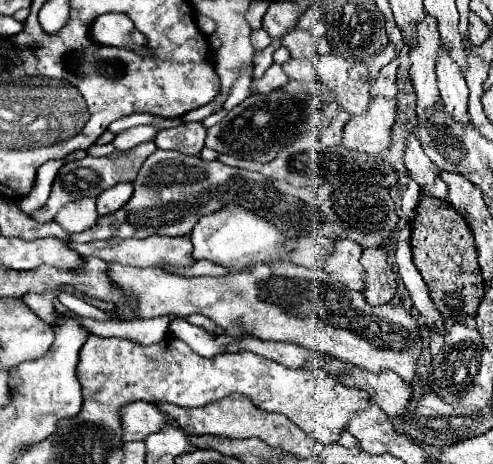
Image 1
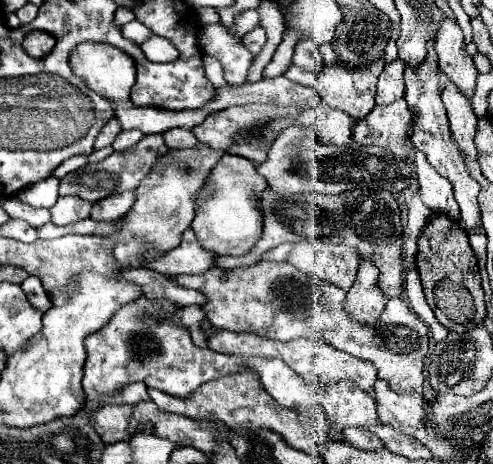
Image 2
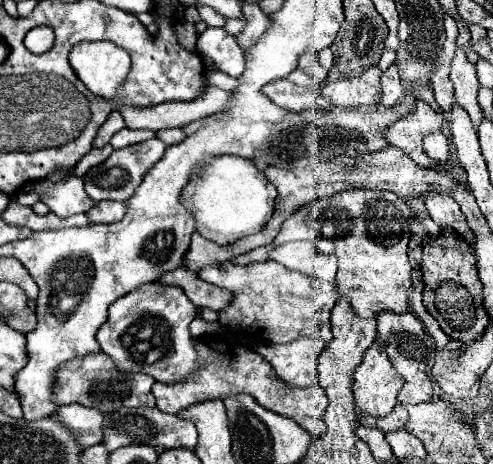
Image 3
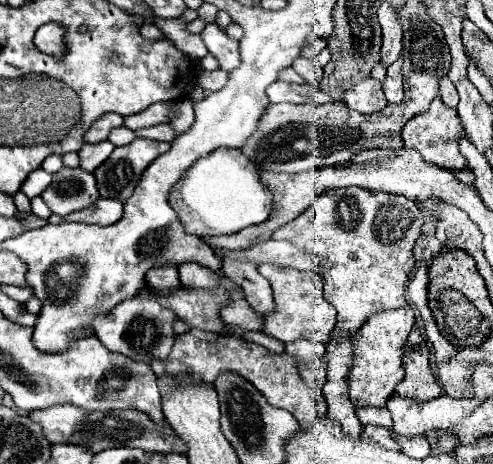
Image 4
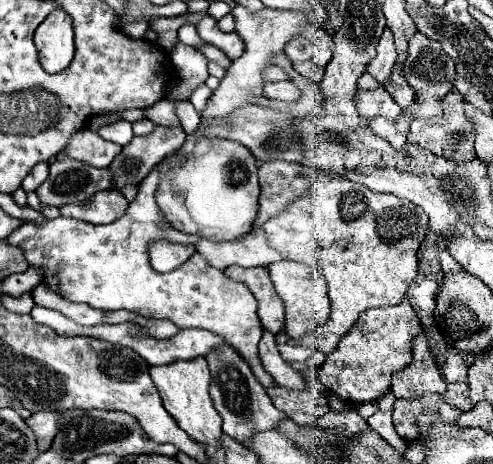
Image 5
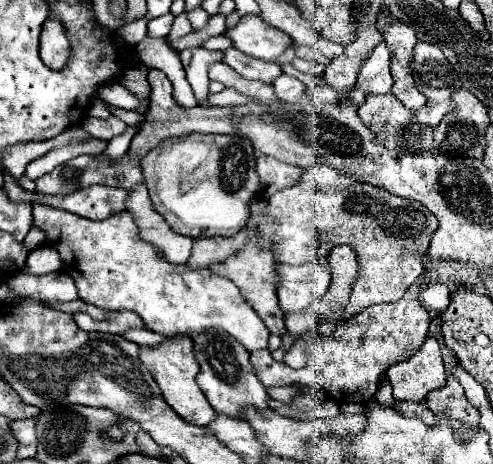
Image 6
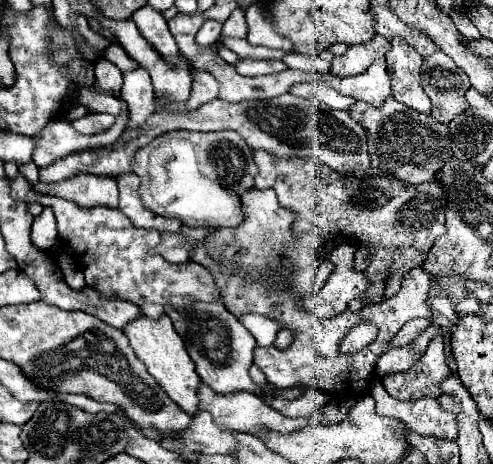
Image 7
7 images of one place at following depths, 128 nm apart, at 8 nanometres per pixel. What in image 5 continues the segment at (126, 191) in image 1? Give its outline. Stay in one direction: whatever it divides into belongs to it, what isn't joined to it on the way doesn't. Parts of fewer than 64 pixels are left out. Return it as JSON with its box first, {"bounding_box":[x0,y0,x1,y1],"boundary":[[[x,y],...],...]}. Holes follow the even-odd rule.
{"bounding_box":[60,190,128,224],"boundary":[[[104,190],[96,192],[88,200],[80,204],[66,204],[60,208],[62,216],[76,218],[88,224],[110,224],[124,216],[128,208],[128,200],[118,190]]]}

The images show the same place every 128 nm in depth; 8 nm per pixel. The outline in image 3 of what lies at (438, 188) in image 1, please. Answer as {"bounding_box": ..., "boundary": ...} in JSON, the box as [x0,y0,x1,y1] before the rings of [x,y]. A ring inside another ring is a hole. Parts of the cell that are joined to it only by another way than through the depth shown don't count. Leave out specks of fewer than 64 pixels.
{"bounding_box":[424,192,474,244],"boundary":[[[436,192],[436,194],[424,196],[424,202],[426,202],[426,208],[428,208],[432,220],[440,228],[452,228],[460,236],[464,236],[466,242],[470,242],[470,244],[474,242],[474,234],[468,228],[468,224],[464,220],[464,214],[462,214],[460,206],[456,204],[456,200],[452,196],[442,194],[442,192]]]}

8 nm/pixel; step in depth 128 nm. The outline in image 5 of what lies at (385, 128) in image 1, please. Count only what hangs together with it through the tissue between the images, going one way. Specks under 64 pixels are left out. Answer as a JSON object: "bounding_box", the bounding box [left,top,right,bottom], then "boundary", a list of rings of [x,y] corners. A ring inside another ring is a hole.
{"bounding_box":[408,92,476,162],"boundary":[[[448,92],[442,98],[442,114],[440,116],[430,118],[430,120],[424,120],[424,118],[412,120],[410,132],[408,132],[408,142],[430,150],[436,156],[444,156],[444,158],[456,160],[456,162],[476,158],[476,152],[474,152],[474,128],[472,128],[472,122],[464,116],[462,102],[464,102],[464,96],[460,92]]]}

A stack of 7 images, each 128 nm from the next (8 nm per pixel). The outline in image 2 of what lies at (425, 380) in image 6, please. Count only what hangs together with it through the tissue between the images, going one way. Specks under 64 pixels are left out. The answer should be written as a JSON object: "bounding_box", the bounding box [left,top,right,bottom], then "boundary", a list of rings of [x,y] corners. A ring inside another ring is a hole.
{"bounding_box":[172,260,428,392],"boundary":[[[262,260],[248,268],[214,270],[196,276],[172,278],[178,286],[192,288],[206,296],[202,310],[214,328],[230,332],[254,332],[266,338],[288,342],[294,338],[322,340],[336,350],[372,362],[380,380],[388,380],[394,390],[422,392],[422,368],[428,352],[426,324],[400,300],[390,298],[376,324],[354,322],[344,310],[346,290],[316,280],[288,262]]]}

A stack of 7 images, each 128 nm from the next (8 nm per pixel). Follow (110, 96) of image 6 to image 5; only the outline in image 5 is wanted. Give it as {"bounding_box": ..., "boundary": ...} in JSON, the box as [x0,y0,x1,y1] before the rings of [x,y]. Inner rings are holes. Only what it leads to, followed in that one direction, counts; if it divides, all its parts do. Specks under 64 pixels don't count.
{"bounding_box":[146,100,180,126],"boundary":[[[160,100],[158,104],[154,104],[152,108],[146,110],[148,120],[152,120],[158,126],[180,126],[180,118],[176,116],[176,108],[174,102],[170,100]]]}

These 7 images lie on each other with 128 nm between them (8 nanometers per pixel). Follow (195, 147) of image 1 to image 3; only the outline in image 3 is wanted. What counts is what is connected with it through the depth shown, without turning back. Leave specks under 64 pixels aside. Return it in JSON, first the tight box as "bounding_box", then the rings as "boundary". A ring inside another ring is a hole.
{"bounding_box":[156,128,186,146],"boundary":[[[168,128],[168,130],[160,130],[156,132],[156,136],[166,144],[166,146],[174,146],[174,144],[180,144],[186,134],[180,130],[180,128]]]}

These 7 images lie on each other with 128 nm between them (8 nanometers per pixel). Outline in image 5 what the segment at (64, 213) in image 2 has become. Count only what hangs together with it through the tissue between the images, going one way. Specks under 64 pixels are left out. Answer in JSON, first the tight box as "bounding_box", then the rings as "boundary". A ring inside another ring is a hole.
{"bounding_box":[36,160,112,206],"boundary":[[[80,160],[54,162],[50,166],[50,176],[36,190],[44,206],[64,206],[72,202],[84,202],[94,192],[108,190],[112,186],[110,172],[106,168],[92,168]]]}

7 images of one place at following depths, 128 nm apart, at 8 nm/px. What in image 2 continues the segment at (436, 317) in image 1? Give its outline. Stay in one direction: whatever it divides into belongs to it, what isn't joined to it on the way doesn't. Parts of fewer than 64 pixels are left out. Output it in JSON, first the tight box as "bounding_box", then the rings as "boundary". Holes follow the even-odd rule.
{"bounding_box":[404,268,448,340],"boundary":[[[412,268],[406,270],[406,274],[404,274],[404,286],[406,286],[406,296],[408,296],[408,300],[410,300],[412,310],[414,310],[414,312],[420,316],[420,320],[432,330],[432,334],[434,334],[436,340],[444,340],[446,334],[448,334],[448,330],[436,320],[432,308],[428,306],[428,302],[426,302],[426,298],[424,298],[422,284],[420,284],[420,276],[418,276],[416,270],[412,270]]]}

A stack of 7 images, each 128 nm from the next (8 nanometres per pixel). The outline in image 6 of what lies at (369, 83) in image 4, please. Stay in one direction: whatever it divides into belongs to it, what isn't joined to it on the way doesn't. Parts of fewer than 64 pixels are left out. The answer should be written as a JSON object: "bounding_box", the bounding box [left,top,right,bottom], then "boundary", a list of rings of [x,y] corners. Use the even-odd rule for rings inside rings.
{"bounding_box":[358,94,432,150],"boundary":[[[392,94],[368,96],[366,102],[358,108],[358,116],[368,124],[376,136],[390,148],[406,150],[432,150],[432,128],[418,124],[418,134],[402,134],[408,124],[416,124],[412,110],[402,106],[402,102]]]}

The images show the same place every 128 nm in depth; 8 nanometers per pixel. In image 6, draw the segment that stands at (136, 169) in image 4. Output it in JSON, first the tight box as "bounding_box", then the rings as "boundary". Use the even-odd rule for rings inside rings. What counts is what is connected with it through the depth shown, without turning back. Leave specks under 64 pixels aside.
{"bounding_box":[128,70,240,162],"boundary":[[[148,70],[148,82],[152,88],[150,90],[150,108],[146,114],[146,124],[138,130],[138,134],[130,142],[128,156],[132,160],[140,162],[148,154],[148,150],[156,148],[160,142],[164,142],[170,136],[180,138],[180,136],[188,136],[192,132],[198,132],[198,134],[240,134],[238,128],[234,126],[232,108],[198,108],[196,106],[196,108],[184,110],[174,102],[172,84],[162,70]]]}

